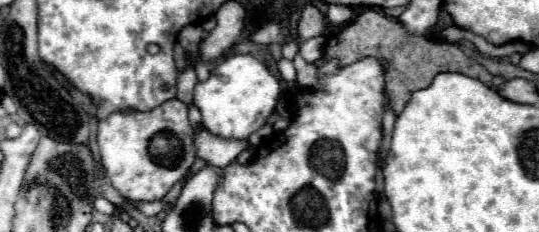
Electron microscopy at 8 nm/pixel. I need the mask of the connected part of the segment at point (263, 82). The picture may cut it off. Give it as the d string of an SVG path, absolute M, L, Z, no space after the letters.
M233 54L223 58L211 70L211 76L195 84L193 104L203 116L203 126L223 138L247 138L251 132L259 130L267 116L273 114L279 100L281 86L279 80L267 70L267 66L251 54Z

